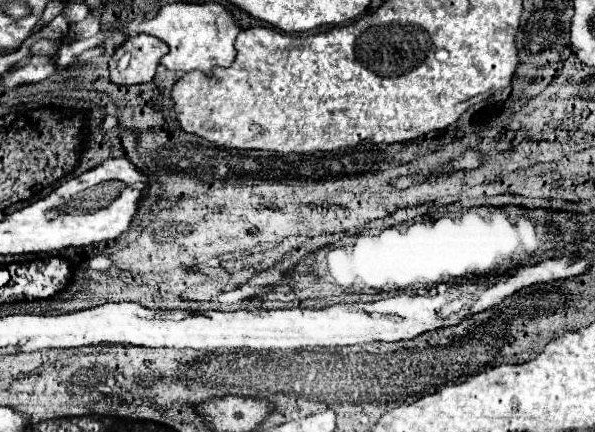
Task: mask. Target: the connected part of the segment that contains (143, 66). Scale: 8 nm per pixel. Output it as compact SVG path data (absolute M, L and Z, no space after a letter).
M137 34L127 38L115 48L115 54L109 60L111 82L123 86L149 82L155 76L159 60L167 52L169 46L155 36Z

